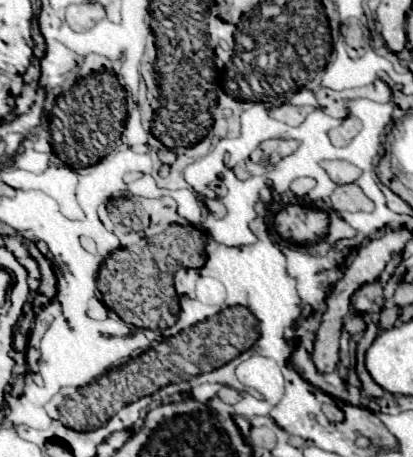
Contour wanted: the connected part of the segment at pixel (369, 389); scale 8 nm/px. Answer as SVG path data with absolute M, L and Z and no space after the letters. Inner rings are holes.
M362 358L358 360L356 374L358 374L360 382L362 382L362 392L364 392L366 396L370 396L370 398L378 398L378 396L384 394L384 390L382 390L378 384L374 384L374 380L370 378L370 374L366 372L366 368L364 368L364 360L362 360Z

